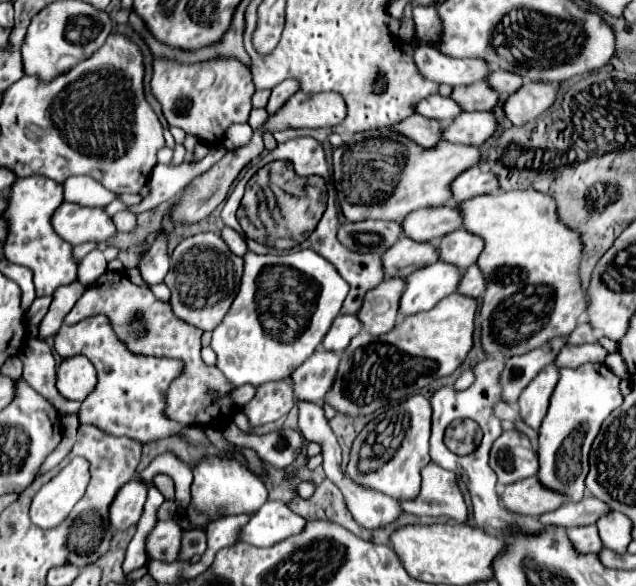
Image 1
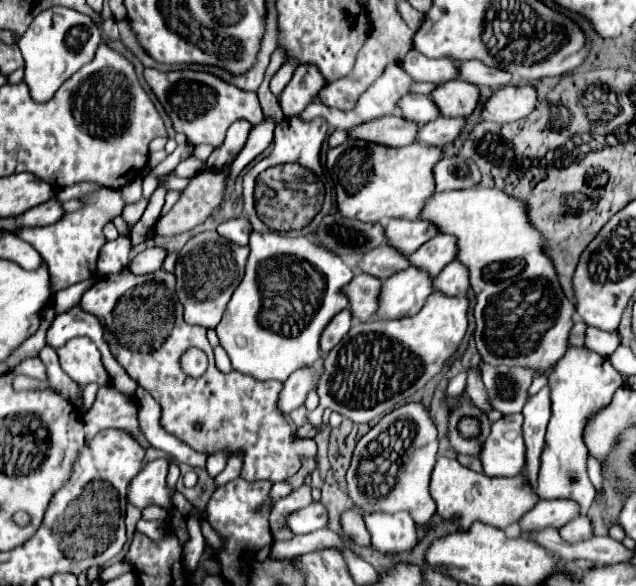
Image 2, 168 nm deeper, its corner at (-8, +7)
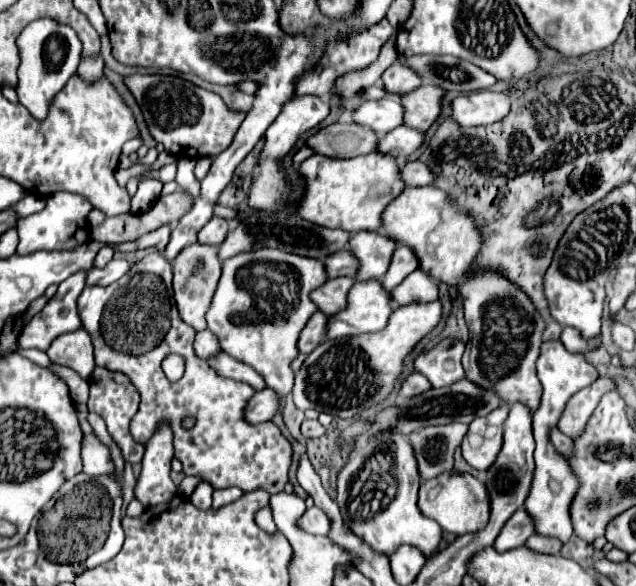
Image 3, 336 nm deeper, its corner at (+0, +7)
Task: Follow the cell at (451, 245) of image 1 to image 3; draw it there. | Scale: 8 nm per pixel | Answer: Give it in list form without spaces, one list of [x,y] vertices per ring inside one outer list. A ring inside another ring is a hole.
[[[398,246],[394,250],[394,254],[392,254],[390,266],[388,266],[386,274],[382,276],[380,284],[382,284],[384,290],[392,290],[392,288],[396,288],[414,270],[416,270],[416,256],[412,256],[410,248]]]

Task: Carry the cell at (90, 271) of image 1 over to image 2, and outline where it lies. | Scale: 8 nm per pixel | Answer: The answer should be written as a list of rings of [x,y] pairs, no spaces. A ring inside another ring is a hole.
[[[118,236],[112,242],[106,242],[100,248],[98,254],[98,274],[106,276],[112,272],[120,272],[120,268],[126,268],[130,260],[130,238]]]

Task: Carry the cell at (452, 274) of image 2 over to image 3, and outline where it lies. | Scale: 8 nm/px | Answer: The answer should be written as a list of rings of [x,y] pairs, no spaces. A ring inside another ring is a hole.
[[[414,270],[390,292],[390,296],[396,306],[412,302],[432,302],[438,300],[438,284],[430,276],[424,276],[424,272]]]

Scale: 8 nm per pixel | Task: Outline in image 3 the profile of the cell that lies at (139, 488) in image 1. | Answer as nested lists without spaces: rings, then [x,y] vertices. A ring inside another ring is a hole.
[[[160,422],[150,440],[144,444],[144,460],[142,472],[136,484],[136,500],[140,500],[146,508],[168,504],[172,496],[176,496],[176,486],[170,480],[170,462],[174,458],[172,446],[172,430],[168,422]]]

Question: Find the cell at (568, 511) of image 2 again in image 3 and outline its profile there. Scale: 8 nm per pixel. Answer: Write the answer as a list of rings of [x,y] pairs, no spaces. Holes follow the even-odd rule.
[[[520,508],[518,512],[514,512],[510,516],[510,520],[502,526],[496,542],[494,542],[494,548],[496,552],[506,552],[506,550],[512,550],[512,548],[518,548],[526,542],[528,536],[532,536],[532,520],[528,520],[526,512]]]

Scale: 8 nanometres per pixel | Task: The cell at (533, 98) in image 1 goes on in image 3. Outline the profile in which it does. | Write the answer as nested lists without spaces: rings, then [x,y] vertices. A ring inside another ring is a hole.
[[[480,90],[452,100],[452,118],[460,126],[486,126],[510,112],[512,100],[502,92]]]

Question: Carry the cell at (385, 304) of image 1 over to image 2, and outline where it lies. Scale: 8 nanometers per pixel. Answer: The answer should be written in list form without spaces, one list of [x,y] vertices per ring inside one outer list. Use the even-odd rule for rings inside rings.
[[[366,272],[356,274],[354,280],[344,290],[350,300],[350,312],[356,320],[368,322],[376,314],[380,306],[380,286],[382,280],[376,276],[368,276]]]

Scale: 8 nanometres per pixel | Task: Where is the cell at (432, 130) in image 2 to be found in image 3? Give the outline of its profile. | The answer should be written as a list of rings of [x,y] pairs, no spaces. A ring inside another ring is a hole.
[[[394,128],[392,132],[388,132],[384,138],[378,140],[378,146],[376,146],[376,152],[382,152],[382,154],[388,154],[396,160],[404,160],[408,158],[412,152],[416,152],[420,148],[424,140],[424,134],[422,132],[416,132],[414,128]]]

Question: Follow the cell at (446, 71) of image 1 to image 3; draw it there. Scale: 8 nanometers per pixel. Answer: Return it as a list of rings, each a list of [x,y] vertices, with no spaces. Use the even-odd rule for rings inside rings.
[[[394,62],[380,78],[388,94],[408,94],[420,86],[420,76],[416,76],[416,72],[408,72],[400,62]]]

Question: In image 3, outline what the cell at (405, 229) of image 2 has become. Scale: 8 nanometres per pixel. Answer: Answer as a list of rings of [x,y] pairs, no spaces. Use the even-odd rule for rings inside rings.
[[[356,232],[350,236],[348,246],[358,260],[358,272],[354,280],[366,282],[380,280],[380,276],[384,276],[388,270],[388,260],[392,258],[392,252],[398,244],[384,240],[384,236],[376,232]]]

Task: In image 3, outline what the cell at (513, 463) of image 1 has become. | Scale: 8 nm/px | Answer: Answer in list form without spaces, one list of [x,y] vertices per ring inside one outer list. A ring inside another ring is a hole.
[[[482,416],[470,422],[468,434],[464,436],[462,442],[462,456],[472,468],[484,472],[486,468],[492,466],[492,460],[496,460],[500,444],[502,444],[502,428],[488,426],[486,416]]]

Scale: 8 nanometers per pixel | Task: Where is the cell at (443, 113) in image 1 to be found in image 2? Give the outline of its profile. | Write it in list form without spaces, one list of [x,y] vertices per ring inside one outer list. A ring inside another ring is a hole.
[[[408,94],[400,100],[400,114],[418,124],[426,124],[428,120],[440,118],[440,108],[436,108],[434,100],[424,94]]]

